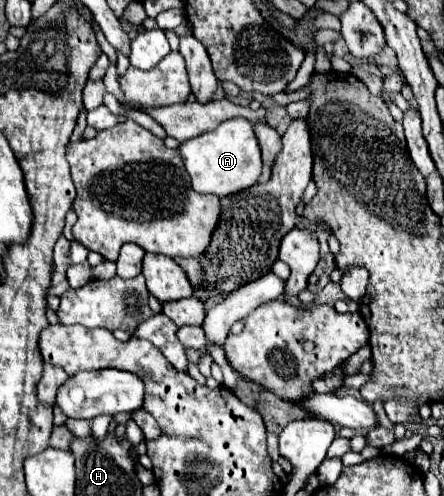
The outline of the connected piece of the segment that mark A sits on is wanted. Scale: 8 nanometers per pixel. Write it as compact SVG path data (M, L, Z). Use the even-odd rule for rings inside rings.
M245 118L221 122L215 130L191 138L179 146L183 164L193 180L193 190L199 194L229 196L253 186L261 174L261 152L253 132L253 124Z

